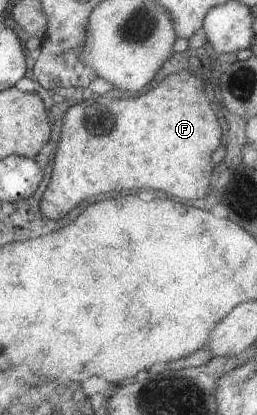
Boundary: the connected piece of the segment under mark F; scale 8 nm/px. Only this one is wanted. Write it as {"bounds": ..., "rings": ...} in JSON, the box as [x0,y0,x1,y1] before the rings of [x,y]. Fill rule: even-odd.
{"bounds":[42,70,220,221],"rings":[[[183,70],[179,73],[172,73],[164,77],[155,88],[147,91],[140,96],[128,98],[113,98],[107,97],[106,94],[97,95],[95,99],[79,100],[70,110],[66,113],[63,124],[63,135],[61,136],[59,146],[56,148],[55,165],[53,168],[53,177],[44,193],[42,199],[42,210],[48,218],[55,221],[60,218],[67,217],[78,202],[92,198],[97,194],[106,194],[106,192],[120,192],[120,190],[142,190],[142,188],[152,188],[152,190],[160,190],[164,194],[170,194],[174,198],[180,200],[194,200],[198,198],[208,197],[208,184],[210,184],[213,163],[210,160],[210,154],[220,146],[220,124],[216,119],[216,115],[210,108],[210,94],[205,91],[205,82],[200,75]]]}

